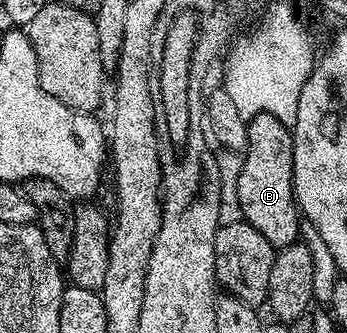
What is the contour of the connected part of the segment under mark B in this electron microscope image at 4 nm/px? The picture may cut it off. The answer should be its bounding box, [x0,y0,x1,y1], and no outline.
[236,115,300,250]

